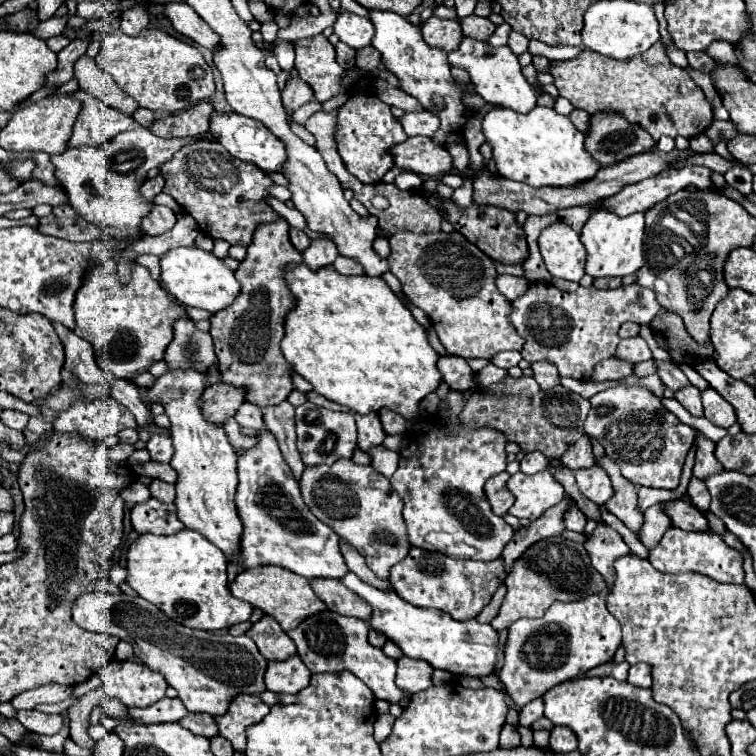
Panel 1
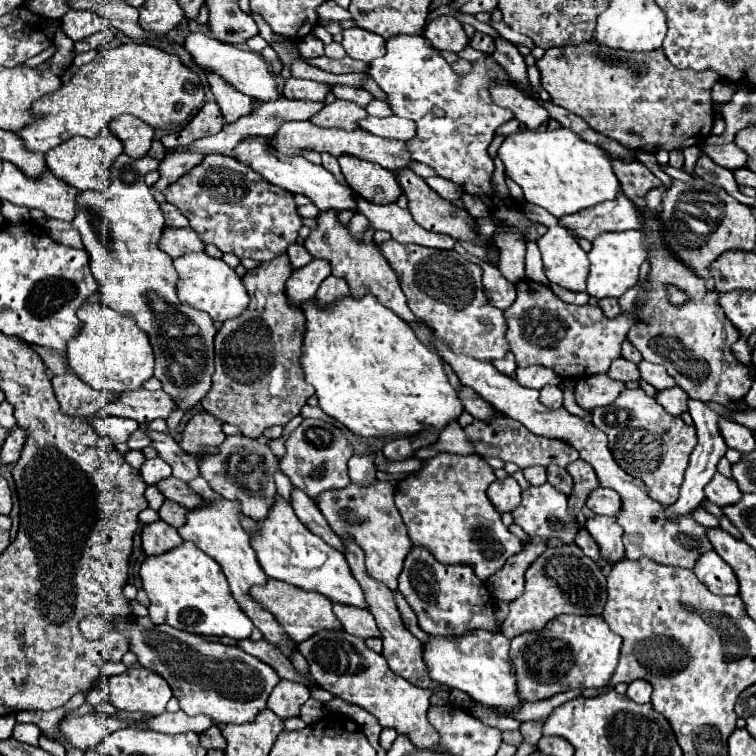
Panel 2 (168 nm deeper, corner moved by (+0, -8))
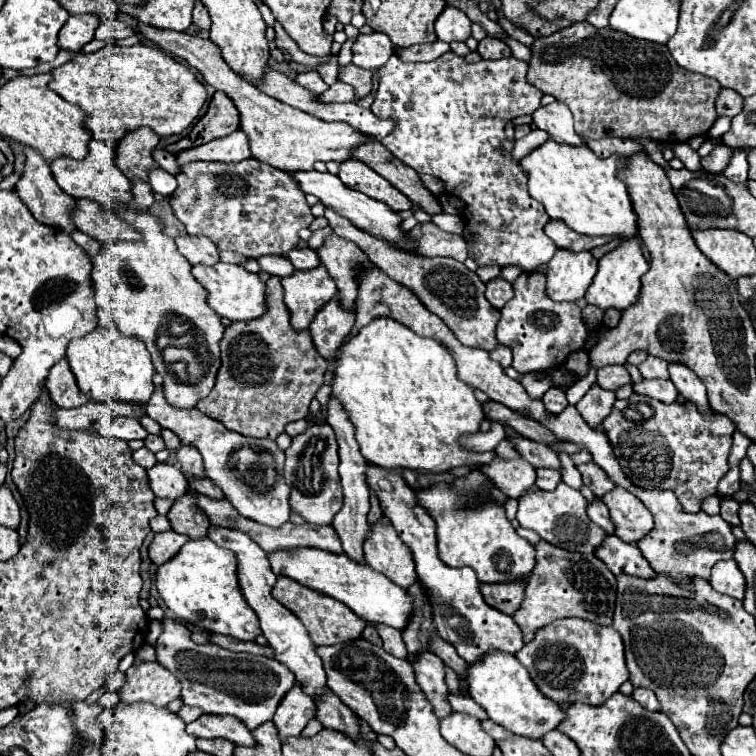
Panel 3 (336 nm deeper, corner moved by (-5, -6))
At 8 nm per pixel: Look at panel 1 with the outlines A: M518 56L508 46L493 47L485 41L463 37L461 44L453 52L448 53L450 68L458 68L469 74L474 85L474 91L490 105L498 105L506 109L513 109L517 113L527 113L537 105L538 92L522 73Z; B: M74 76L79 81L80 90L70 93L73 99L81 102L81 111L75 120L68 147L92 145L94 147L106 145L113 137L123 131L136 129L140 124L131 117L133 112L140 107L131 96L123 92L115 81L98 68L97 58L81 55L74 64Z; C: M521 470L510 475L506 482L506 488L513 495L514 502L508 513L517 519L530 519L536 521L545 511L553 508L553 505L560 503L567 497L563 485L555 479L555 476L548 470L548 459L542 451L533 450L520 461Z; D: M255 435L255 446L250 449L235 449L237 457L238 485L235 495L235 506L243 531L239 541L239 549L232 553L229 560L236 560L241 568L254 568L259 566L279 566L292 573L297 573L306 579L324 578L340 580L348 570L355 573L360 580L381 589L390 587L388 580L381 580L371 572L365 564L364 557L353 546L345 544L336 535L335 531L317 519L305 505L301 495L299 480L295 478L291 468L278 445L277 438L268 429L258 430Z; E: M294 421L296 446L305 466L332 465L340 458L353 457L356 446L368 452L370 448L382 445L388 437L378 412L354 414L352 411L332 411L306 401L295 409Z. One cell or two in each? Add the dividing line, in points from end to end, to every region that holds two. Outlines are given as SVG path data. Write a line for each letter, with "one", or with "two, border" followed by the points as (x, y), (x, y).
A: one
B: two, border (80, 90), (84, 90), (110, 107), (121, 110), (130, 116)
C: two, border (547, 469), (543, 468), (533, 474), (526, 474), (520, 471)
D: two, border (340, 540), (339, 549), (348, 569)
E: two, border (354, 414), (353, 417), (357, 429), (357, 445)

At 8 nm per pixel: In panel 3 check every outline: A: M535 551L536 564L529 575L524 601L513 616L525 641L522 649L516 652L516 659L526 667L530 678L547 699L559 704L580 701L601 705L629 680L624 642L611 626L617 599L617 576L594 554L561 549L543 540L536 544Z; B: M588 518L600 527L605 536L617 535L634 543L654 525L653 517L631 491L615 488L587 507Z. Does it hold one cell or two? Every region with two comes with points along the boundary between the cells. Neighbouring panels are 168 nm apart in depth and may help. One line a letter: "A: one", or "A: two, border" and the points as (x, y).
A: two, border (610, 626), (578, 616), (563, 617), (546, 623), (525, 643)
B: two, border (601, 498), (600, 500), (608, 509), (609, 516), (616, 526), (616, 533)

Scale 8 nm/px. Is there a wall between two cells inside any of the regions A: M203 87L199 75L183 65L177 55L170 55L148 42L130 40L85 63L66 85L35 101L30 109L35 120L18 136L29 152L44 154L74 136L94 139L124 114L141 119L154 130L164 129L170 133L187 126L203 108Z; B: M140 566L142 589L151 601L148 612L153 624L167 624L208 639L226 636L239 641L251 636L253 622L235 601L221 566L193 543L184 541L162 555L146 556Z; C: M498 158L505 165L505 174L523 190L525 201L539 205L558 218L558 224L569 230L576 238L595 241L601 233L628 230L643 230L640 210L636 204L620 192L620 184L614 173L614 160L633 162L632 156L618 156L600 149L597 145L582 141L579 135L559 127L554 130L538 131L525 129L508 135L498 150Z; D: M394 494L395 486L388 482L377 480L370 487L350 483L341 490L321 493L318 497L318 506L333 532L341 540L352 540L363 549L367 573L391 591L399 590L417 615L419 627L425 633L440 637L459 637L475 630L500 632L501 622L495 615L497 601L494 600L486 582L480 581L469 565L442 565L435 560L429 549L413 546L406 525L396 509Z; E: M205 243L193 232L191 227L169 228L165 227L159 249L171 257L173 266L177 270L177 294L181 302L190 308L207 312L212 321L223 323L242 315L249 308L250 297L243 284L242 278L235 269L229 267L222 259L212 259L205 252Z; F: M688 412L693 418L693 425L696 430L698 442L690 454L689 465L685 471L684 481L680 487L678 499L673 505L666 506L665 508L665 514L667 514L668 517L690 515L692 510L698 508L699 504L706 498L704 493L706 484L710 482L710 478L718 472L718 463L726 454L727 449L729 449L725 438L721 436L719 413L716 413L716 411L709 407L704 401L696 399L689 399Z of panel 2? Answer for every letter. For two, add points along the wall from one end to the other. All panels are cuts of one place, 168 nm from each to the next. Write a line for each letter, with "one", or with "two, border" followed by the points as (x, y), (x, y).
A: one
B: one
C: two, border (620, 192), (614, 198), (571, 214), (564, 214), (558, 218)
D: two, border (413, 546), (403, 561), (402, 570), (397, 580), (398, 589)
E: two, border (203, 252), (187, 252), (174, 260)
F: one

